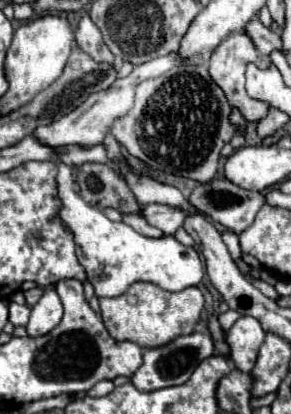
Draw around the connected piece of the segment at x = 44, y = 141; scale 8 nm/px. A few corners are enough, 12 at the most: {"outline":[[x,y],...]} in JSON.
{"outline":[[177,53],[137,65],[83,105],[41,125],[47,147],[95,147],[133,105],[139,81],[185,63]]}

